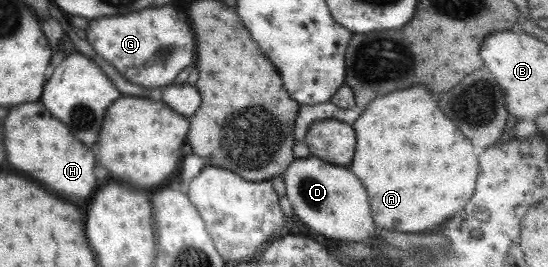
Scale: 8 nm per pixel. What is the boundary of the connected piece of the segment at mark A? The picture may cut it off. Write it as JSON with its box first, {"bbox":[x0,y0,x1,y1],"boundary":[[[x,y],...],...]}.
{"bbox":[348,86,478,232],"boundary":[[[413,86],[375,98],[360,111],[352,127],[356,143],[348,168],[367,190],[371,218],[377,230],[423,232],[458,214],[471,199],[478,175],[477,150],[457,126],[441,114],[427,88]]]}

